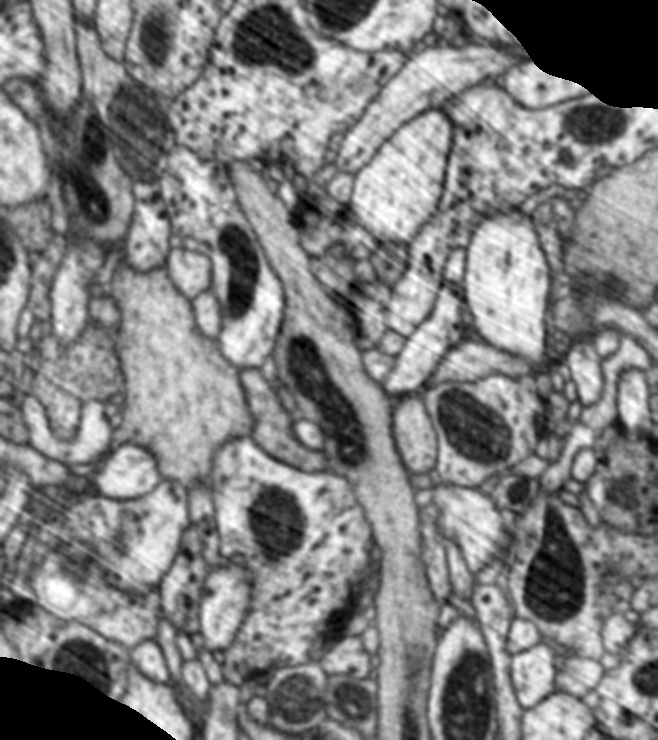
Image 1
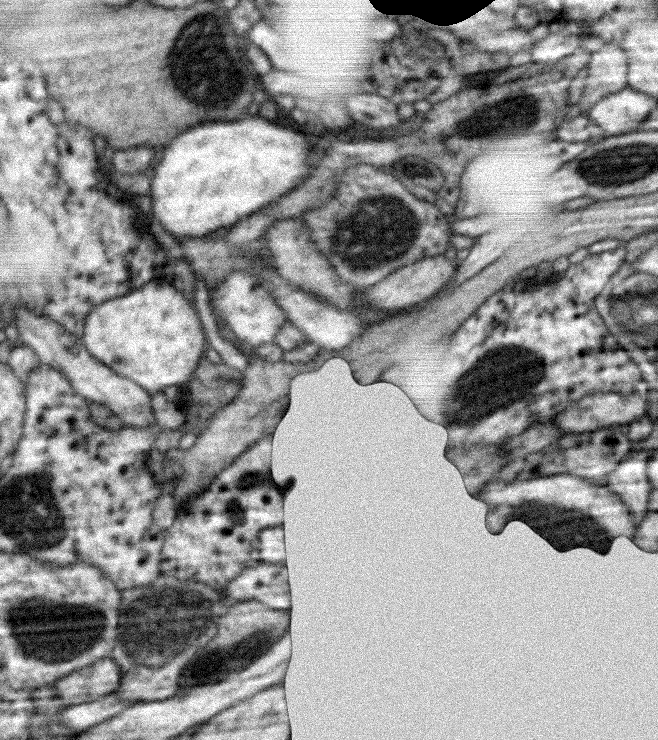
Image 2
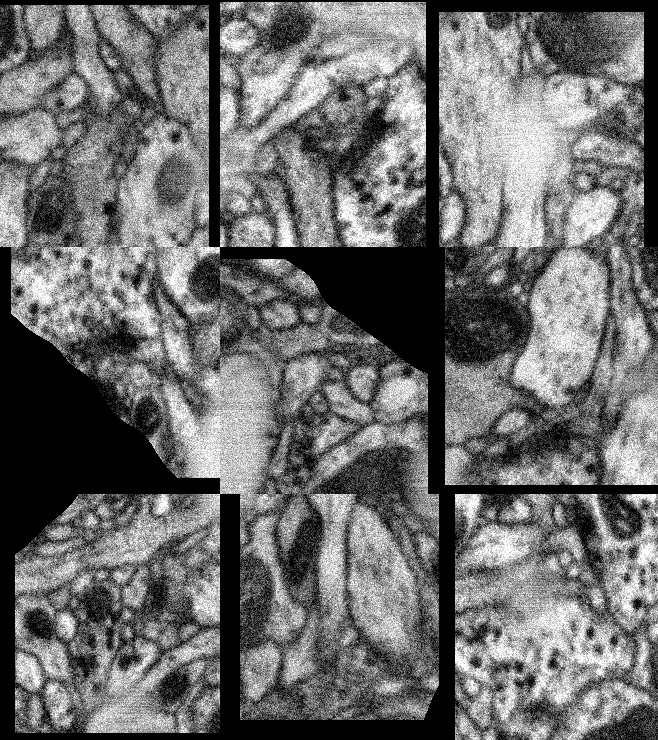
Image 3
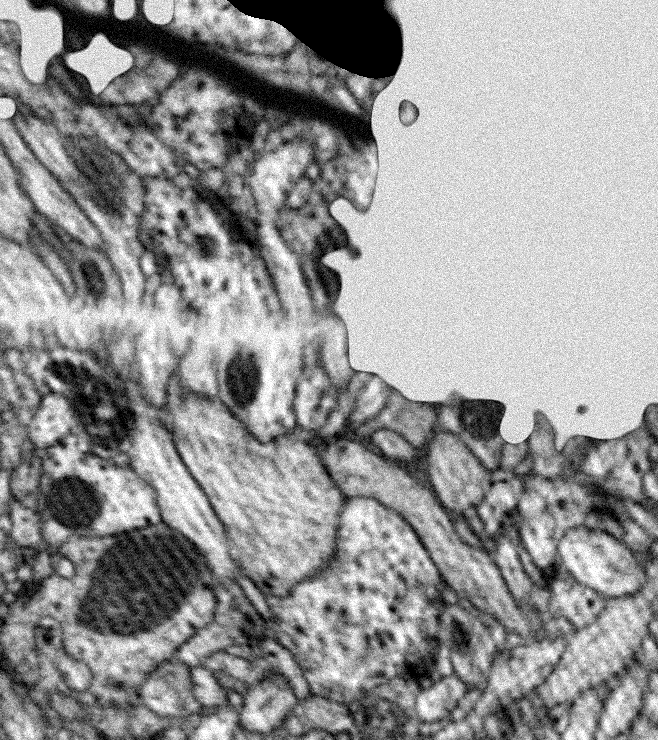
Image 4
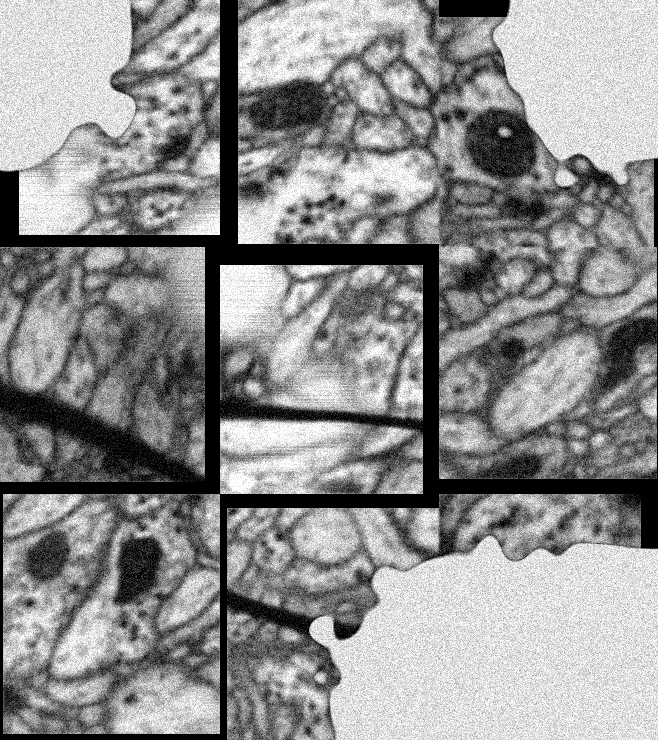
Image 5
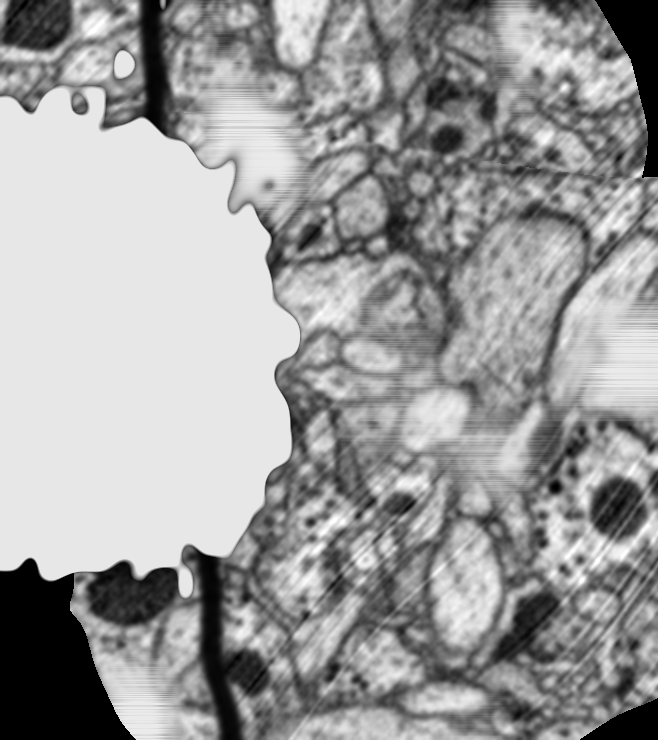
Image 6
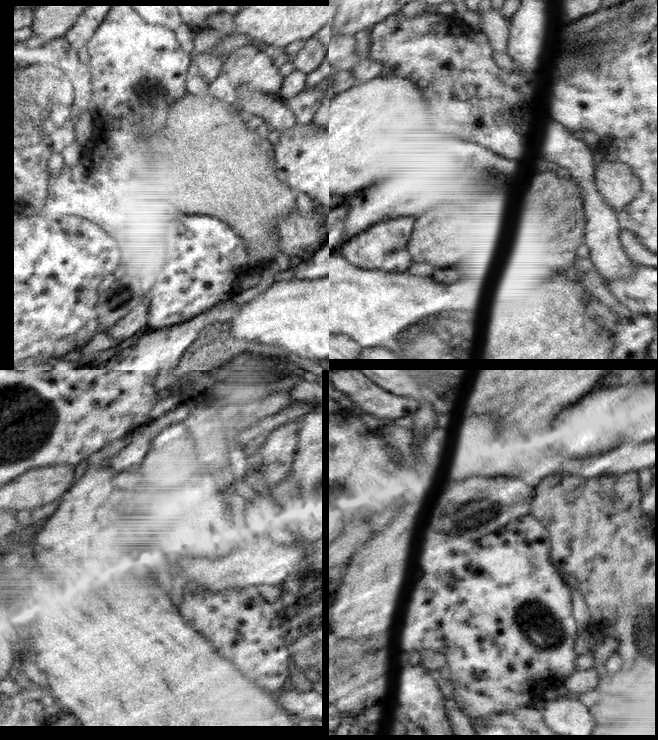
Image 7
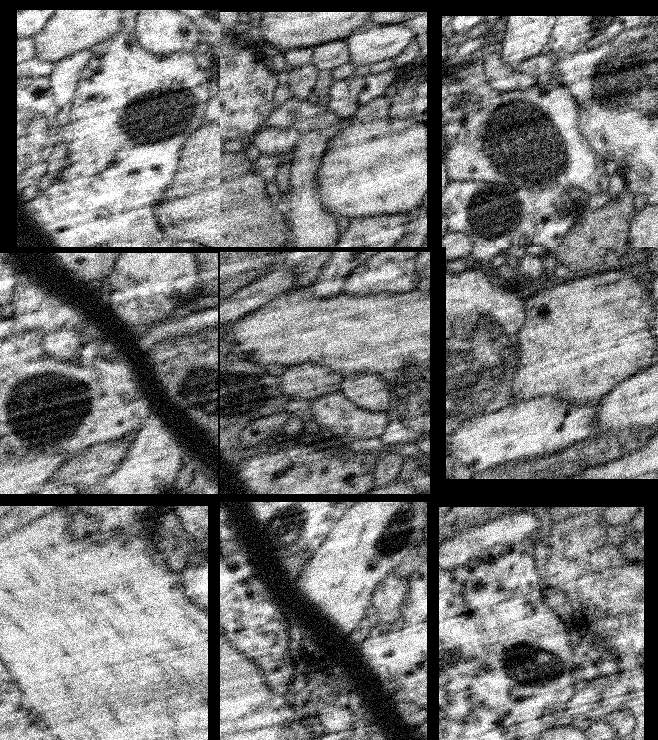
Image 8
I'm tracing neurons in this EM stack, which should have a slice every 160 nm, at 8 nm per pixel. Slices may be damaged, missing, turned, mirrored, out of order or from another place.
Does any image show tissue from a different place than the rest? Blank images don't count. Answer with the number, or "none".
none

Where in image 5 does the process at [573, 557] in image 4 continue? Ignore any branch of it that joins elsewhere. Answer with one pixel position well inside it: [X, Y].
[51, 320]

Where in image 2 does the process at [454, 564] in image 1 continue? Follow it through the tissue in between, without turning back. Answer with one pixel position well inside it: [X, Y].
[474, 227]

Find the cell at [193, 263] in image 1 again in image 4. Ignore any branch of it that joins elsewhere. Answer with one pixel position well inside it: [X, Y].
[168, 310]

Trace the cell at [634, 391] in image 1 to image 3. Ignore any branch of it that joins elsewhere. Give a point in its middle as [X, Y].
[57, 703]

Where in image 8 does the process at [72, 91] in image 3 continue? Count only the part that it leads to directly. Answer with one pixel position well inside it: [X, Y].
[363, 389]

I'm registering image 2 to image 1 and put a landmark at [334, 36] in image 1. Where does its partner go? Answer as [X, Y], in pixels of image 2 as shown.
[20, 442]

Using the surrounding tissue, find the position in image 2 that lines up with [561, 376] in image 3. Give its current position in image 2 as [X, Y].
[198, 193]

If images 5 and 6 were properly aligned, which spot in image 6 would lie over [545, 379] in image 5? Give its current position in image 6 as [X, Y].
[447, 620]

